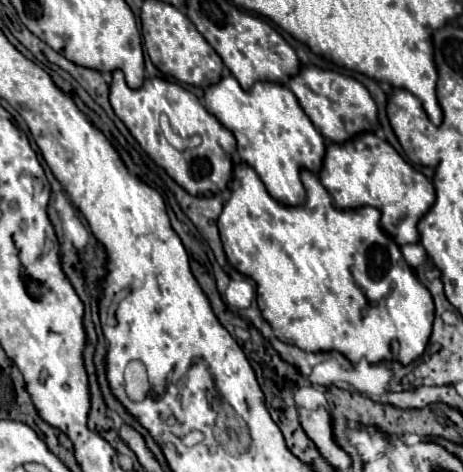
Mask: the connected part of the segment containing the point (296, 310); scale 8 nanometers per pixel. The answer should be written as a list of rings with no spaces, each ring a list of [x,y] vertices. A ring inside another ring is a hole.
[[[237,163],[235,169],[233,169],[233,181],[229,185],[231,189],[231,197],[229,201],[223,205],[223,213],[219,215],[219,233],[221,233],[221,241],[223,241],[223,247],[225,247],[225,253],[227,253],[227,259],[229,263],[241,271],[243,275],[251,277],[255,283],[257,283],[257,305],[263,313],[263,317],[269,321],[269,325],[273,327],[273,331],[277,333],[279,339],[287,341],[287,343],[293,343],[297,347],[301,347],[303,351],[341,351],[345,353],[351,361],[361,361],[361,359],[367,359],[369,363],[379,363],[379,361],[391,361],[391,359],[397,359],[401,361],[403,365],[411,363],[413,359],[417,359],[425,345],[427,345],[427,339],[431,335],[431,325],[433,325],[433,299],[431,299],[431,293],[429,289],[417,279],[417,275],[413,273],[413,267],[409,267],[405,261],[403,261],[403,255],[401,255],[401,249],[399,245],[395,243],[395,239],[387,233],[383,233],[383,229],[379,227],[379,219],[381,219],[381,213],[375,209],[375,207],[357,207],[357,209],[337,209],[333,205],[333,199],[331,195],[327,193],[327,189],[321,185],[319,177],[315,173],[311,173],[309,169],[301,169],[301,181],[307,189],[307,199],[305,203],[301,205],[285,205],[285,203],[279,203],[277,199],[273,199],[269,195],[269,191],[265,189],[263,181],[259,179],[259,175],[255,173],[255,169],[247,163]]]

